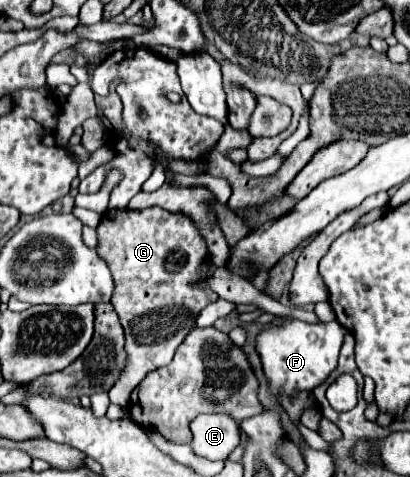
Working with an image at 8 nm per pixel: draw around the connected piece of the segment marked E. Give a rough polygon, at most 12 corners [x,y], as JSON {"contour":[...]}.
{"contour":[[227,414],[191,422],[191,450],[225,460],[239,444],[239,424]]}

